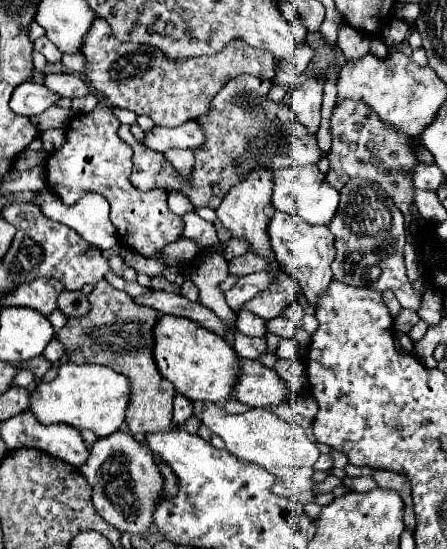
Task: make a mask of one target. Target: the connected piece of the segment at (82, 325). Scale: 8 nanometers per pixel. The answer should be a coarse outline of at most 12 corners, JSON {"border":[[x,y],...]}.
{"border":[[106,279],[90,313],[56,333],[70,361],[126,375],[132,433],[178,429],[156,369],[164,313]]}

